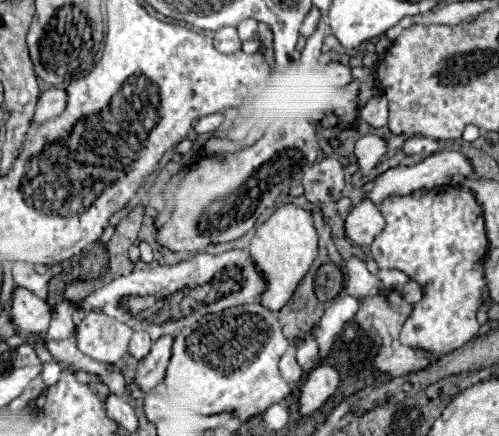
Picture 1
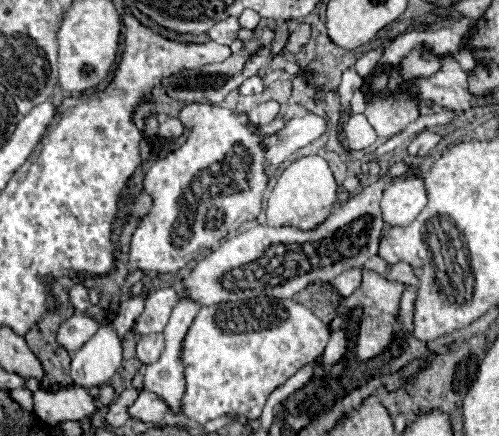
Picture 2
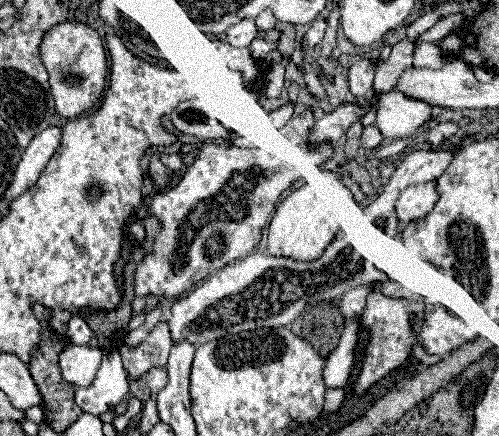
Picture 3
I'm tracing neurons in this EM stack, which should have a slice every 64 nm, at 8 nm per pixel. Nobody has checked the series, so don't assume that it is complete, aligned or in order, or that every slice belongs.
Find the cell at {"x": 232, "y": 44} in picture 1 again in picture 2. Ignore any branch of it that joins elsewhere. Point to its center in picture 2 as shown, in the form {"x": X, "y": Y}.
{"x": 225, "y": 32}

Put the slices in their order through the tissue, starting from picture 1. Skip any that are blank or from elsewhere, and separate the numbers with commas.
1, 3, 2

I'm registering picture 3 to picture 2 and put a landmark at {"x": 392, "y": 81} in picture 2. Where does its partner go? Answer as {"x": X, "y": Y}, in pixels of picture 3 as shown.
{"x": 401, "y": 82}

